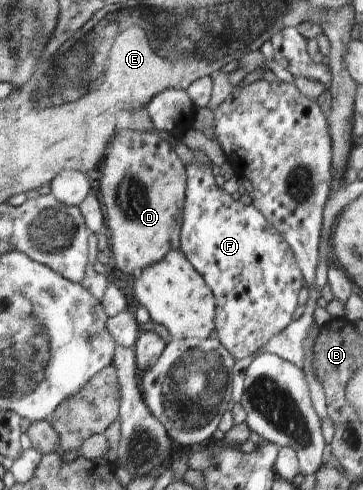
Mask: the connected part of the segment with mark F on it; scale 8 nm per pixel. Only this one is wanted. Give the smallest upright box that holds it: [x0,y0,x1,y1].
[180,162,306,360]

